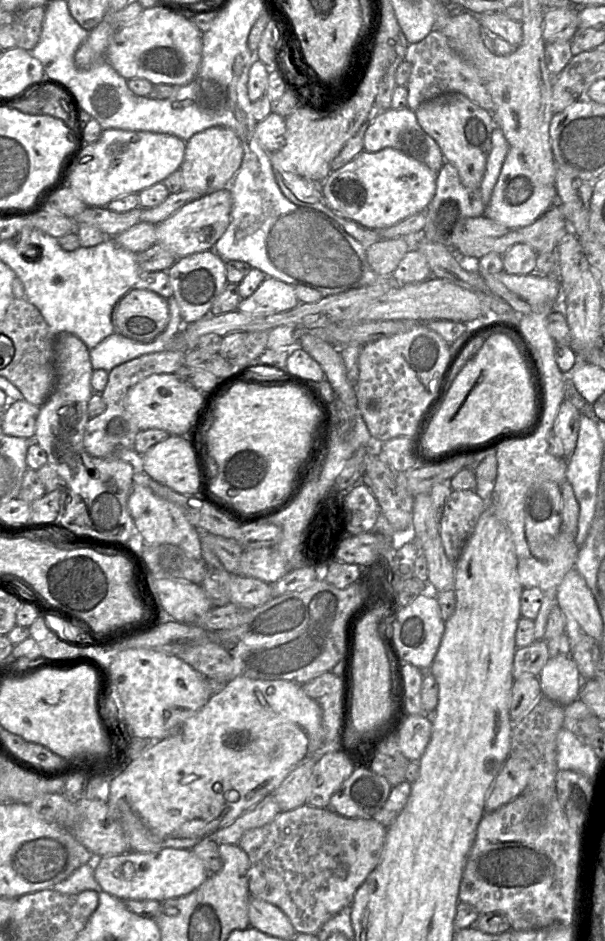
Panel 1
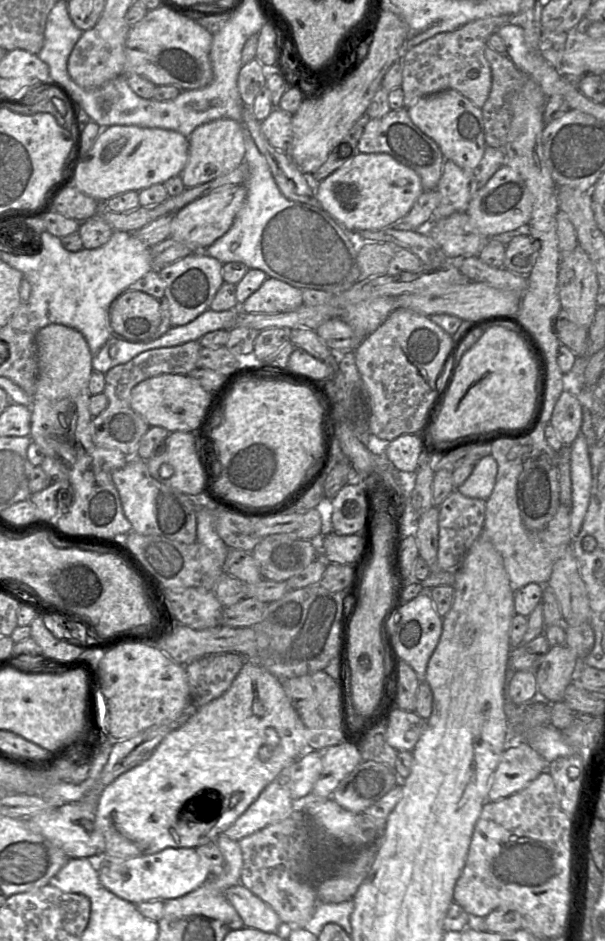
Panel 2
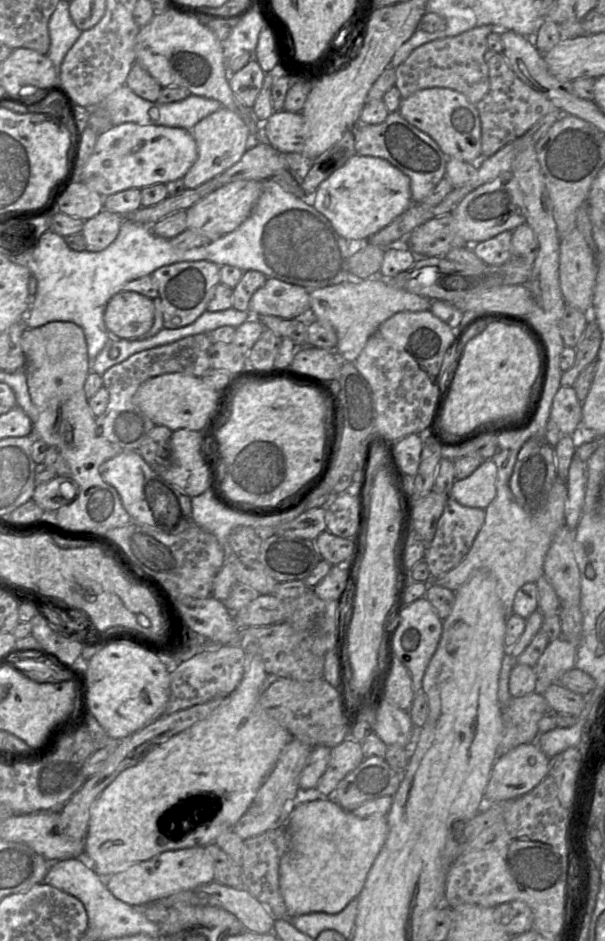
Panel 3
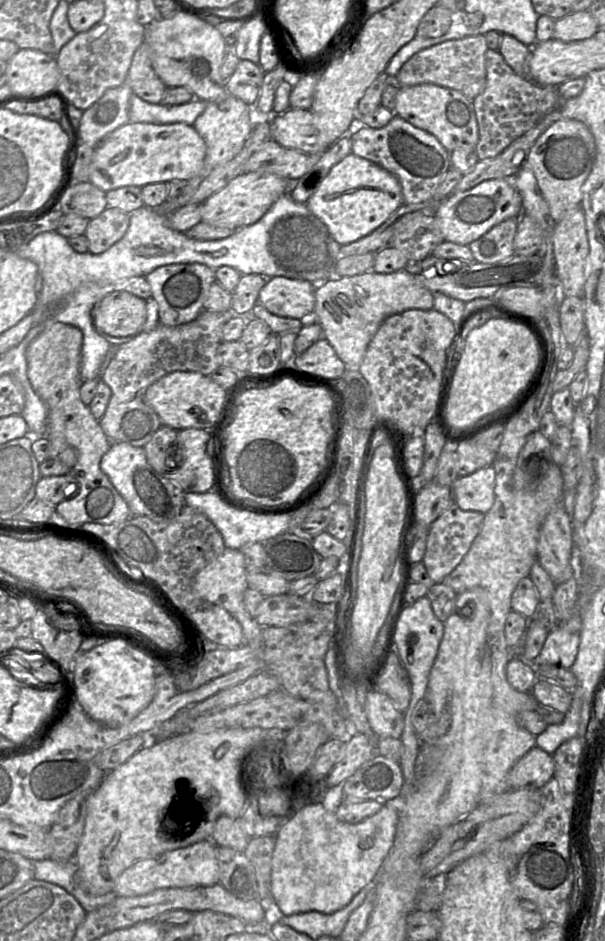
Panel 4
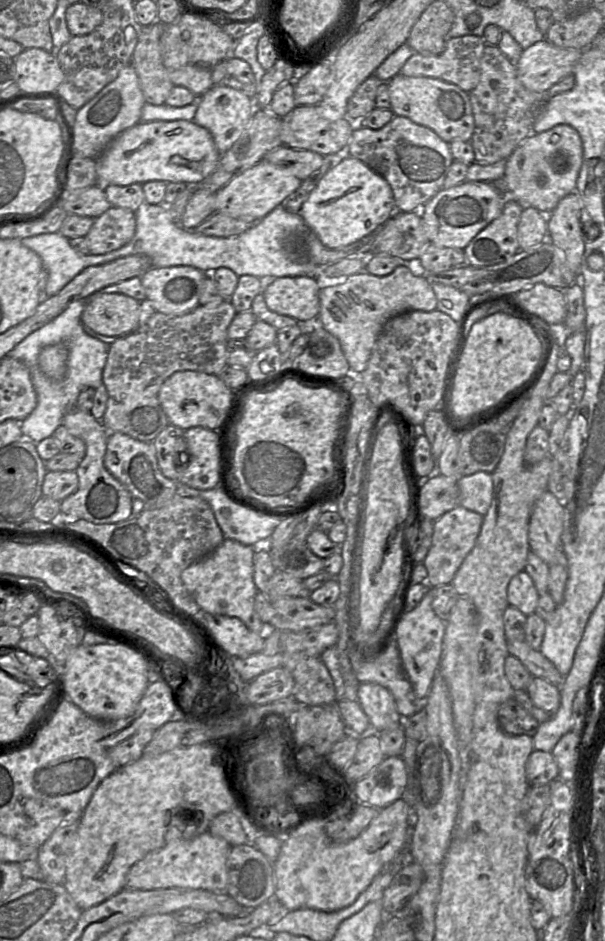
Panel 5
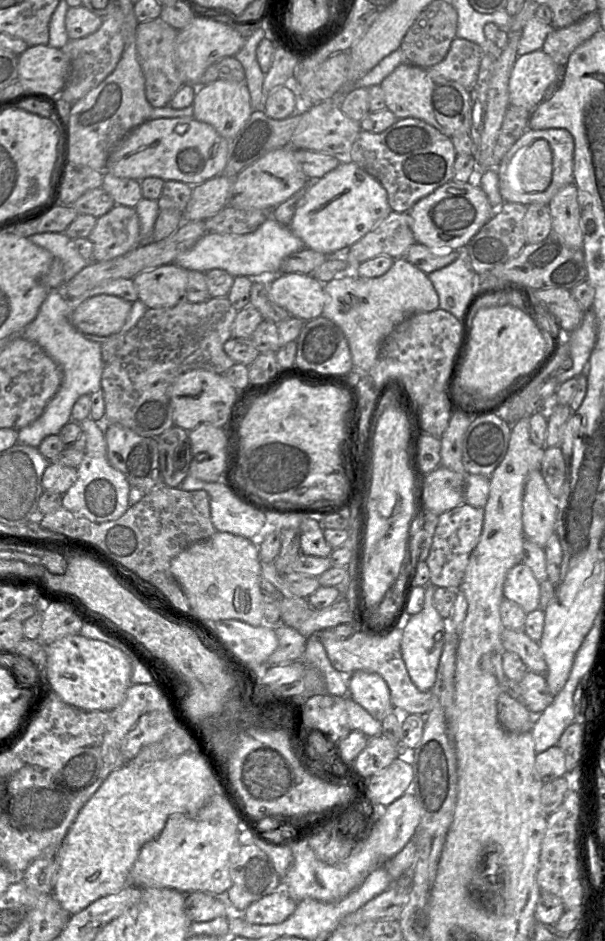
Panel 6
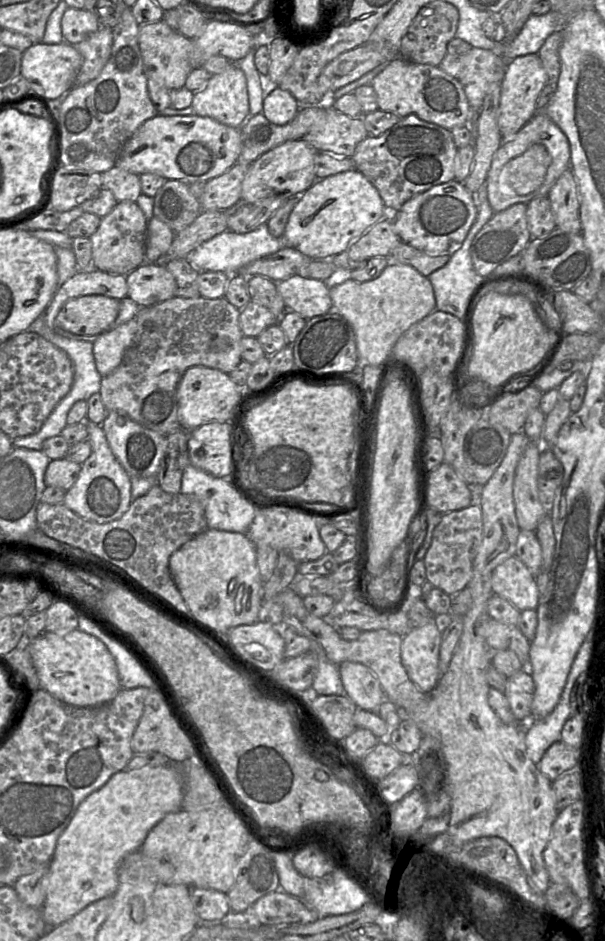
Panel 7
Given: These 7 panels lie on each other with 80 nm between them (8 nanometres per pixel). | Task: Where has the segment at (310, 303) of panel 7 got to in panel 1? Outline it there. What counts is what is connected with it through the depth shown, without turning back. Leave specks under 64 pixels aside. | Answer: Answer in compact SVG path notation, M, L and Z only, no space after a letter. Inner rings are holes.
M266 277L257 290L241 299L238 310L244 313L280 313L299 304L294 287L279 279Z

